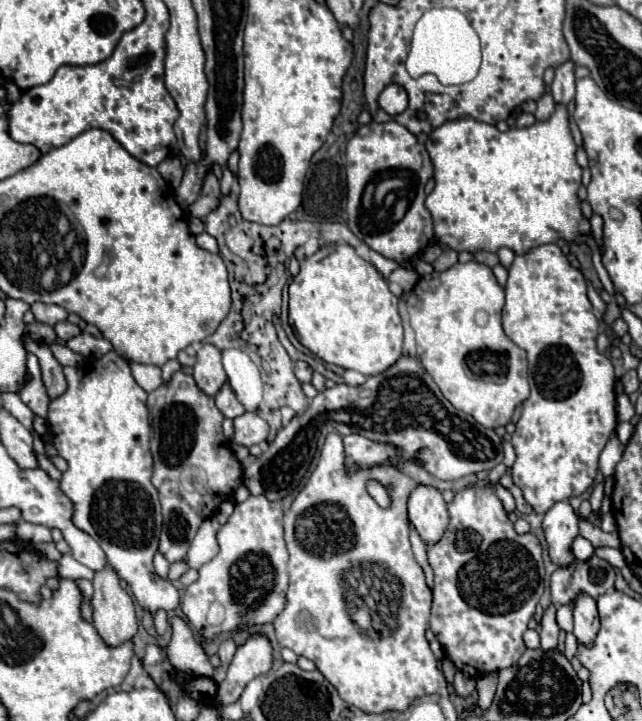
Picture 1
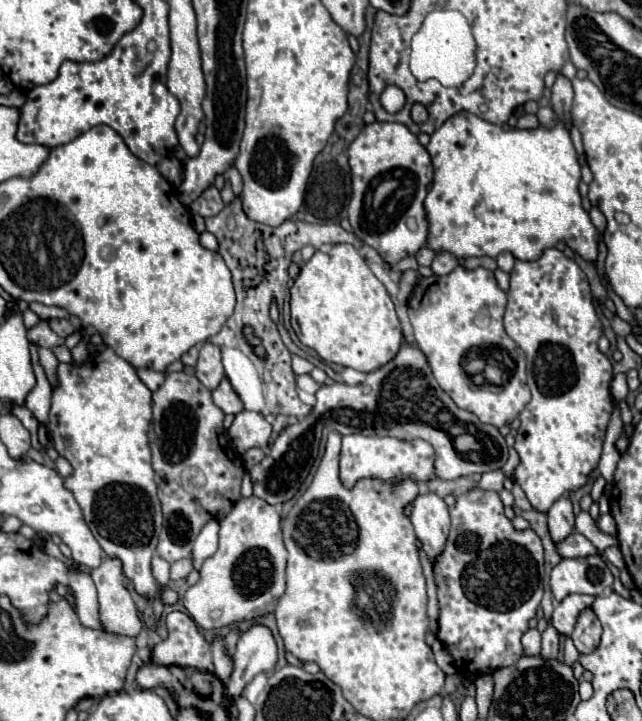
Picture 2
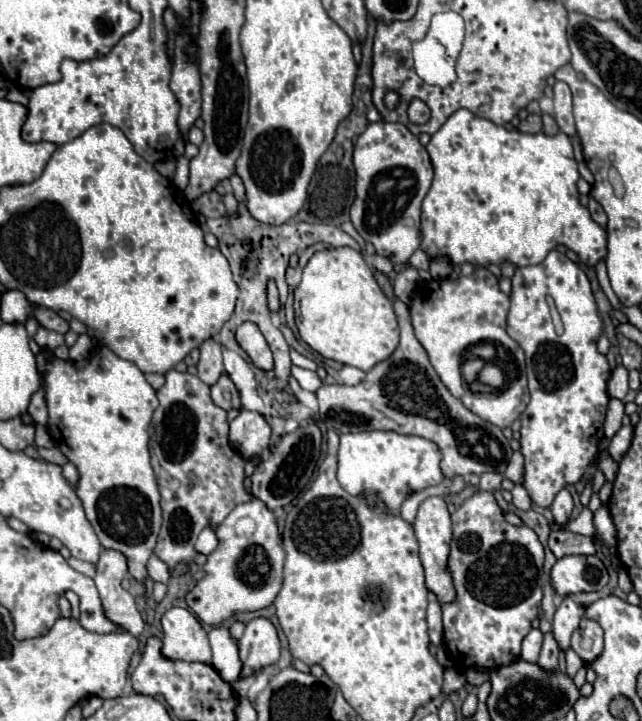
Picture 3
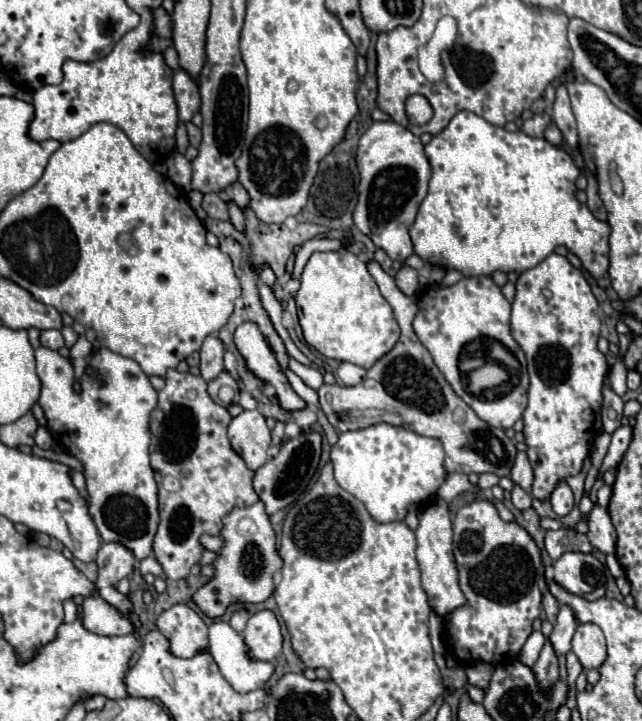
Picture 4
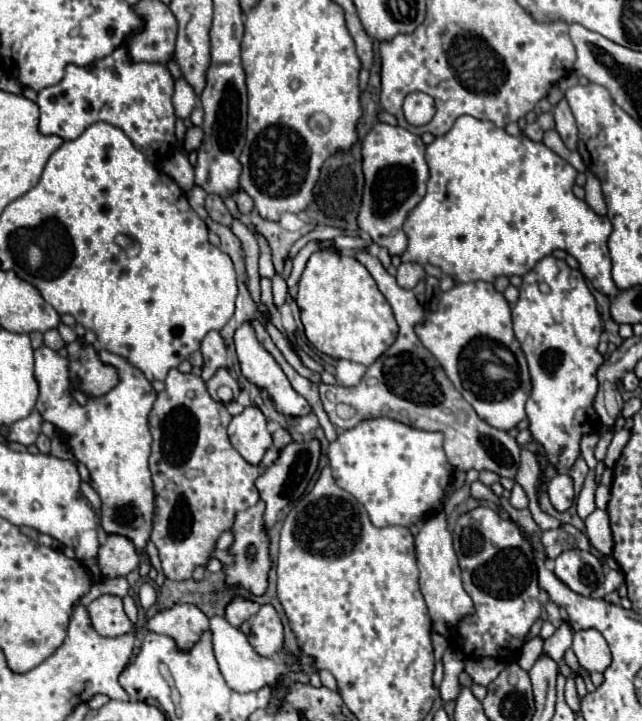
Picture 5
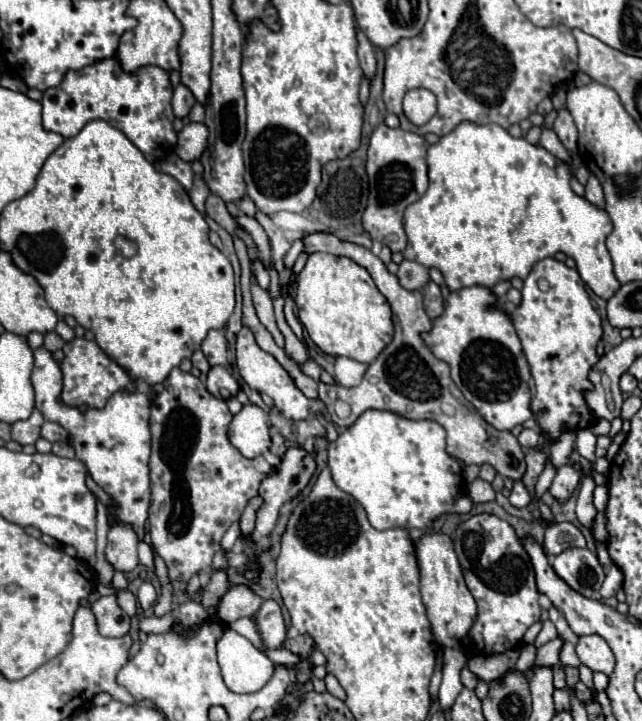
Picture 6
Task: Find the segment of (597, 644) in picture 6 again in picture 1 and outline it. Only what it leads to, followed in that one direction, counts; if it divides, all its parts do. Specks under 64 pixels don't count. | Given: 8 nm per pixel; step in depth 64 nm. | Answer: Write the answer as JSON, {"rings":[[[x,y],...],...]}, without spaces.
{"rings":[[[578,594],[574,598],[574,636],[578,644],[590,648],[592,640],[596,640],[596,632],[600,630],[596,602],[590,596]]]}

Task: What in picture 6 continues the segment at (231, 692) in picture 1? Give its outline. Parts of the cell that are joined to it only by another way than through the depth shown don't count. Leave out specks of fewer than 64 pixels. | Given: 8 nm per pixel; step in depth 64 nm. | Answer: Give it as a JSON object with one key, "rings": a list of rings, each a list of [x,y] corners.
{"rings":[[[264,600],[256,616],[256,626],[260,630],[262,642],[268,648],[280,648],[286,640],[286,624],[282,618],[282,610],[274,600]]]}

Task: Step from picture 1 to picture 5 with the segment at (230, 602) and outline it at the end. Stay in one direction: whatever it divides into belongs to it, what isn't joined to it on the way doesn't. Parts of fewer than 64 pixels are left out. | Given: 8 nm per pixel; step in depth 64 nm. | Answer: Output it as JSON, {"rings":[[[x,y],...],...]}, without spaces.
{"rings":[[[258,500],[252,508],[238,512],[236,514],[236,522],[232,526],[234,530],[234,544],[230,548],[230,552],[236,556],[232,566],[226,566],[226,580],[230,586],[234,584],[242,584],[246,590],[250,590],[254,596],[260,596],[266,592],[268,586],[268,570],[272,566],[270,556],[268,556],[268,536],[264,530],[264,502]]]}

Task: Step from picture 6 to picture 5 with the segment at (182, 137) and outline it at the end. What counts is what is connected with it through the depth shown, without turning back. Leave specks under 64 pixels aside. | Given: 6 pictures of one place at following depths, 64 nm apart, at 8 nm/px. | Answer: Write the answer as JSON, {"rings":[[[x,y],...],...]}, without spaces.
{"rings":[[[188,128],[188,130],[186,130],[186,138],[184,138],[184,150],[182,150],[182,154],[188,156],[190,150],[196,150],[196,148],[200,146],[202,136],[204,136],[202,128]]]}

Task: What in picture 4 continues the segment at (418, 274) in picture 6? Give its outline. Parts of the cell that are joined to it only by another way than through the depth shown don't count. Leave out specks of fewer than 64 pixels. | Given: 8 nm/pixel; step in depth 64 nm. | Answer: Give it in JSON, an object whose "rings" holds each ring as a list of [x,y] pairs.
{"rings":[[[402,266],[396,274],[396,286],[404,294],[414,294],[414,290],[418,288],[418,270],[414,270],[410,266]]]}

